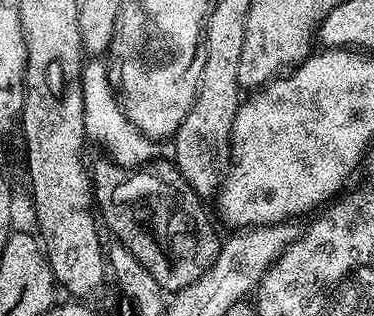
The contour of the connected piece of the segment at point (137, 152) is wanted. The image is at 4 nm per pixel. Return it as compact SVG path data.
M91 60L82 67L81 85L83 86L86 139L92 145L98 143L103 147L107 152L106 157L123 169L135 170L144 167L156 159L156 143L148 136L142 135L125 116L110 73L108 76L103 63L105 62L101 60Z

